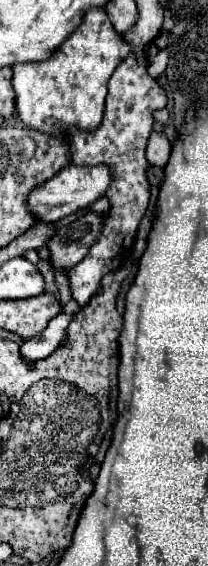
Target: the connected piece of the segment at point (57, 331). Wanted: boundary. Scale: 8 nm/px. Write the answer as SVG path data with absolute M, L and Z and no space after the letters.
M60 313L48 323L48 327L38 337L24 341L20 347L20 353L24 355L24 359L38 361L38 359L48 357L56 347L60 347L60 343L66 337L66 329L68 329L72 317L74 317L74 313Z

